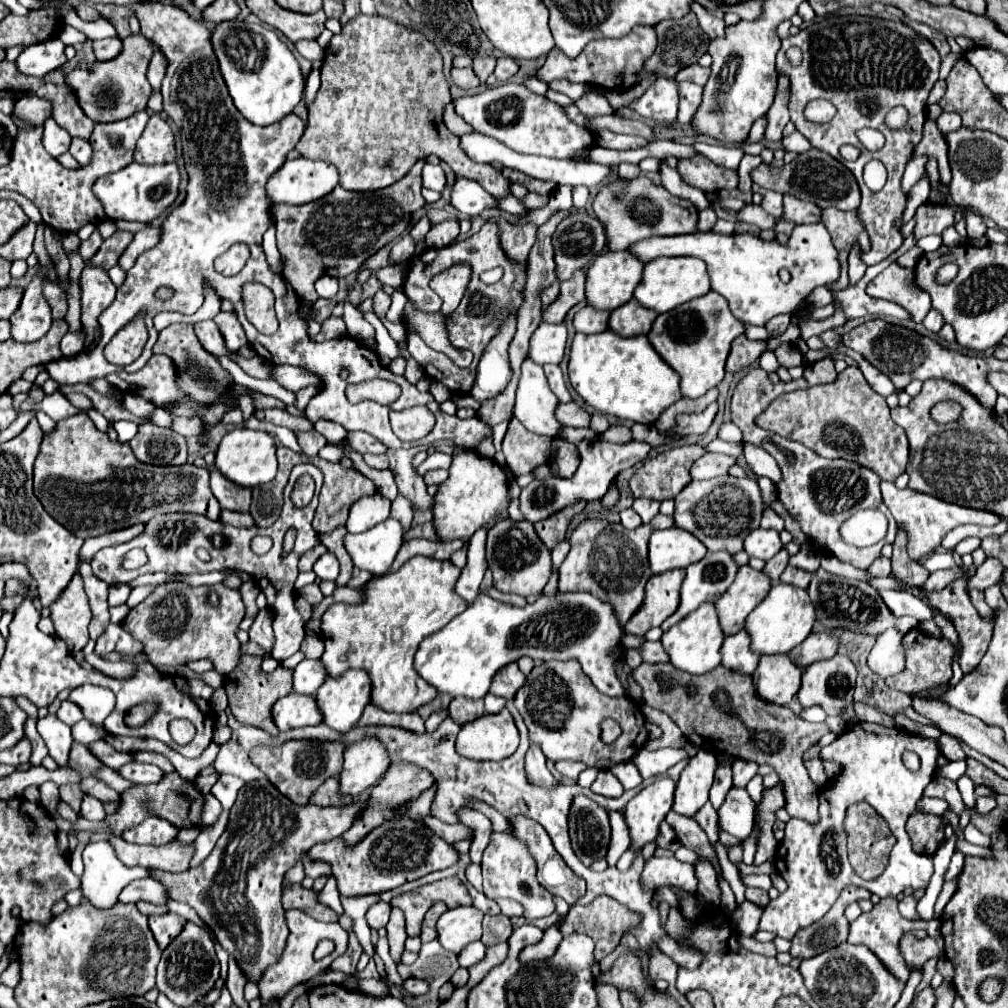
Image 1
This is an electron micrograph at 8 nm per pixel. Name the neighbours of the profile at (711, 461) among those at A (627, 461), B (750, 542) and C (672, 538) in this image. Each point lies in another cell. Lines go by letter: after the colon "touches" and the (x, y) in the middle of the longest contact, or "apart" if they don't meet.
A: apart
B: apart
C: apart

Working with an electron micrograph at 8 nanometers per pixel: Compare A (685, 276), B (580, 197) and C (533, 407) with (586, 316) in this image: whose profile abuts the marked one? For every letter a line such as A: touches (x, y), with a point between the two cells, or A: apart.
A: apart
B: apart
C: apart

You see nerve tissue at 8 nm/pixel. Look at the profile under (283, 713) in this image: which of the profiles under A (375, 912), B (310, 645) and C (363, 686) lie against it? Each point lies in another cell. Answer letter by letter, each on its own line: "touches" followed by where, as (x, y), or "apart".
A: apart
B: apart
C: touches (318, 708)

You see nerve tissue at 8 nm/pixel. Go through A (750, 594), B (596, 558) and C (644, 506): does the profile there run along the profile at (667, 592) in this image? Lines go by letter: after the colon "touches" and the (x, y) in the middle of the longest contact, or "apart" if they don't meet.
A: apart
B: touches (641, 601)
C: apart

